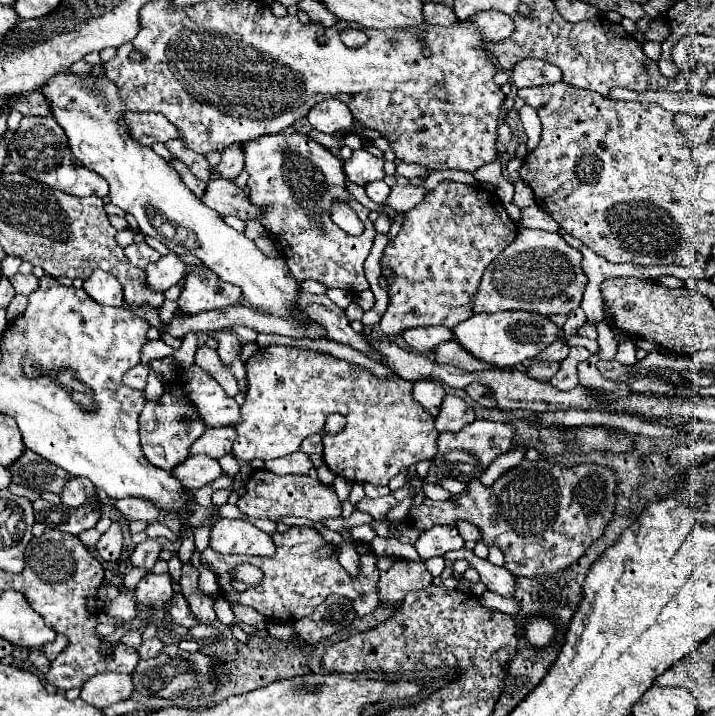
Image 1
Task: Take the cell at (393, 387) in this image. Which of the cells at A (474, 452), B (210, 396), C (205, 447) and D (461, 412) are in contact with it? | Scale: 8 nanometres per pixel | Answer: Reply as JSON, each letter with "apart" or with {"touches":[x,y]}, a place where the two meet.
{"A":{"touches":[437,447]},"B":{"touches":[240,417]},"C":{"touches":[234,440]},"D":{"touches":[434,426]}}

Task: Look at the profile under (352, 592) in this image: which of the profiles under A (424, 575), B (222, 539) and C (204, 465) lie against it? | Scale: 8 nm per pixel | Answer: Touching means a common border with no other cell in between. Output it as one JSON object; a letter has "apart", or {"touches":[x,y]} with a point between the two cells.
{"A":{"touches":[377,588]},"B":{"touches":[223,553]},"C":"apart"}

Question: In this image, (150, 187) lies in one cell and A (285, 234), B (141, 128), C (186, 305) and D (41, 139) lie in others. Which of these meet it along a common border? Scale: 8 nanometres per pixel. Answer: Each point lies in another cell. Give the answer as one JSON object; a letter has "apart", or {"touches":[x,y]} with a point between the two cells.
{"A":{"touches":[289,269]},"B":{"touches":[129,132]},"C":{"touches":[222,279]},"D":{"touches":[65,134]}}

